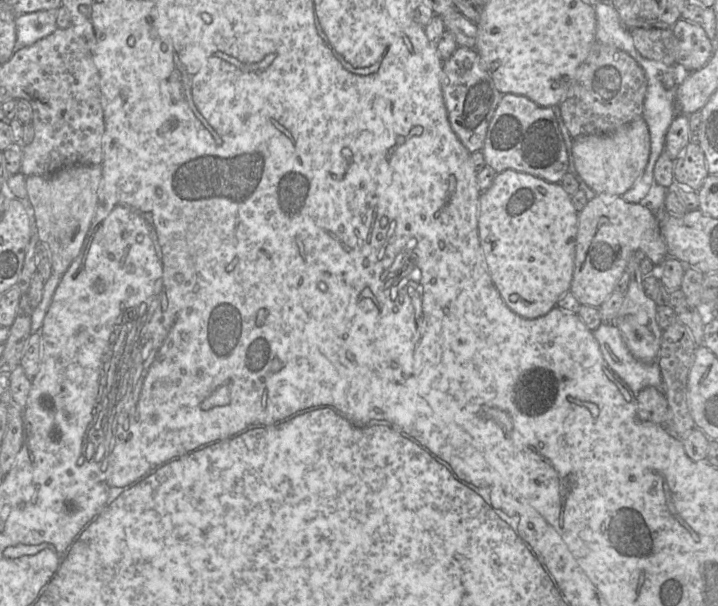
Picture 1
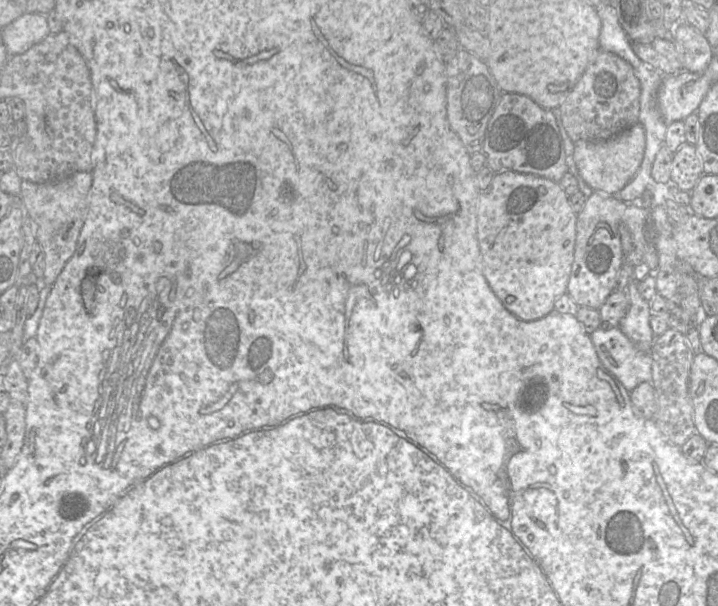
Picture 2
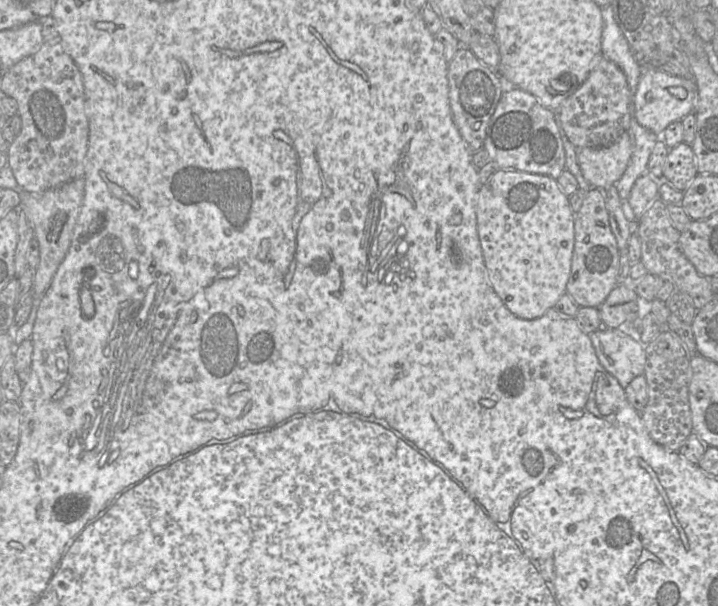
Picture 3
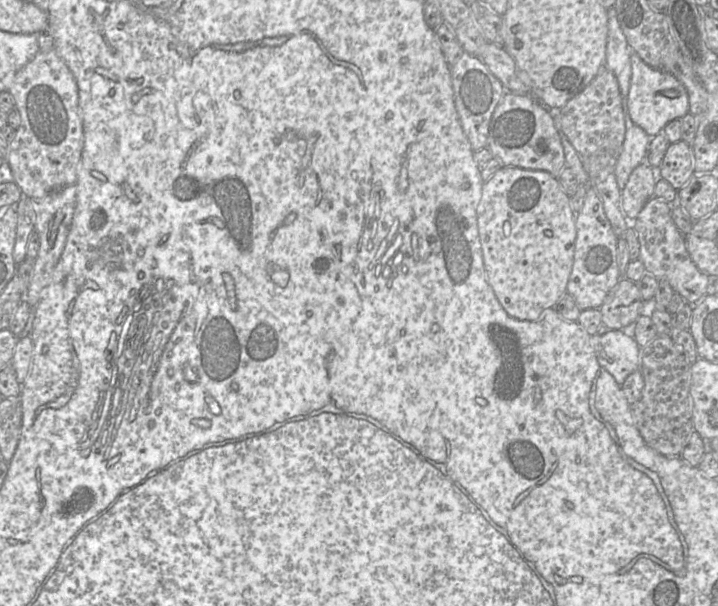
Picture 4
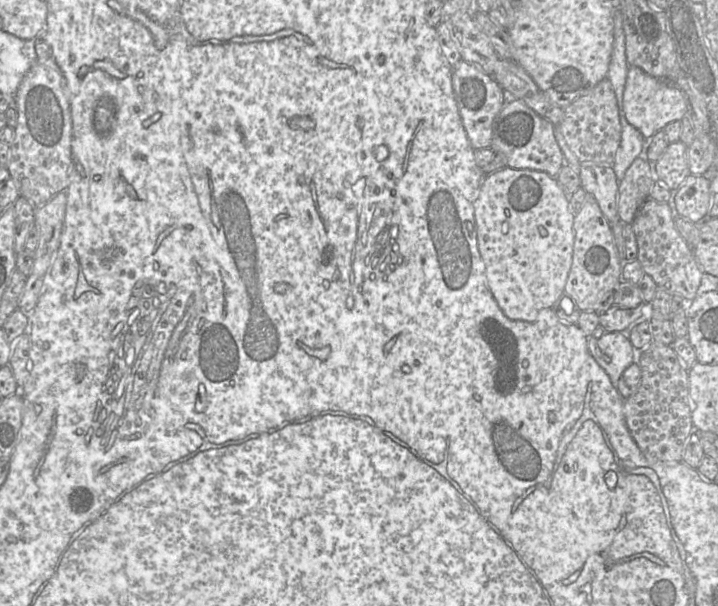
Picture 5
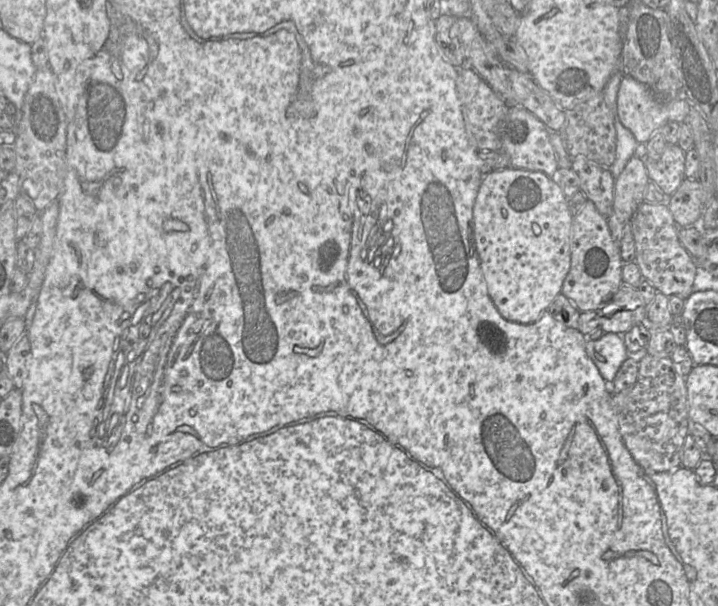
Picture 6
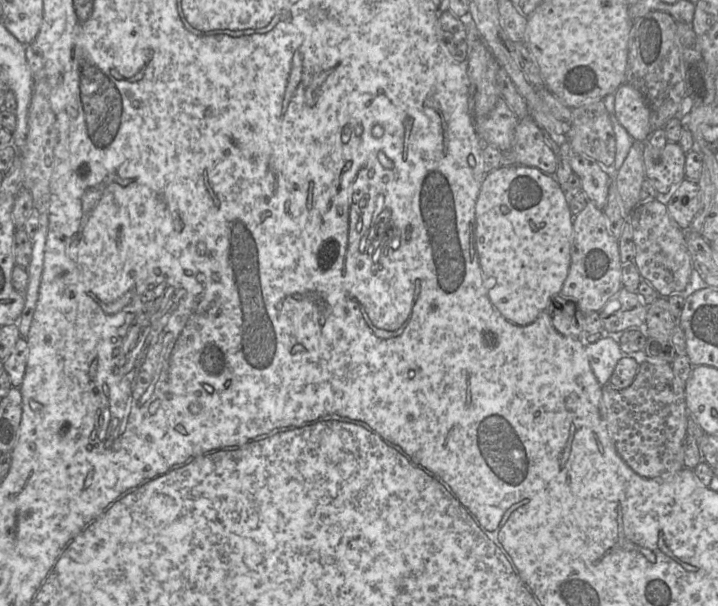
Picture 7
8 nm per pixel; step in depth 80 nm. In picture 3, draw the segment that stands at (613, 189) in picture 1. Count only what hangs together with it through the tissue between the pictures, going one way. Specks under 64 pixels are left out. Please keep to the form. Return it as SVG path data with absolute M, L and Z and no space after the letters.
M630 131L624 133L617 142L602 148L577 148L577 161L583 177L588 183L601 190L616 185L625 172L633 152L633 136Z

